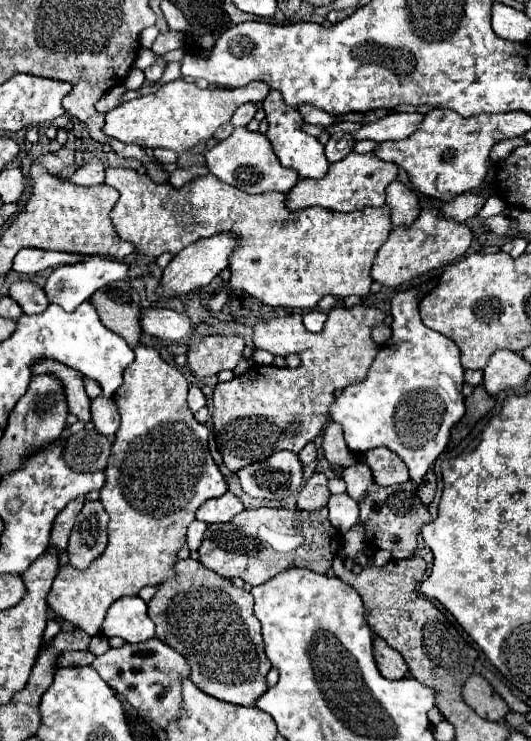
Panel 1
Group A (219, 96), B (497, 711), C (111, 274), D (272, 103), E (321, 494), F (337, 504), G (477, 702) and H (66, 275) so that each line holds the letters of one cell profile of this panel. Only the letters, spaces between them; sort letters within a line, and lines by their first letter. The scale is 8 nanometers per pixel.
A
B G
C H
D
E
F

